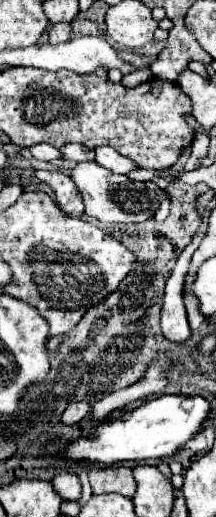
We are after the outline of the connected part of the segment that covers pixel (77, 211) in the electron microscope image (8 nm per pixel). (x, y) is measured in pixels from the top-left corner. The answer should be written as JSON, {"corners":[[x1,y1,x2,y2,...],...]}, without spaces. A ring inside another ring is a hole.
{"corners":[[36,171,36,177,52,189,58,209,64,215,82,215,84,213,82,199,74,183,70,183,70,177,66,177,60,171]]}

